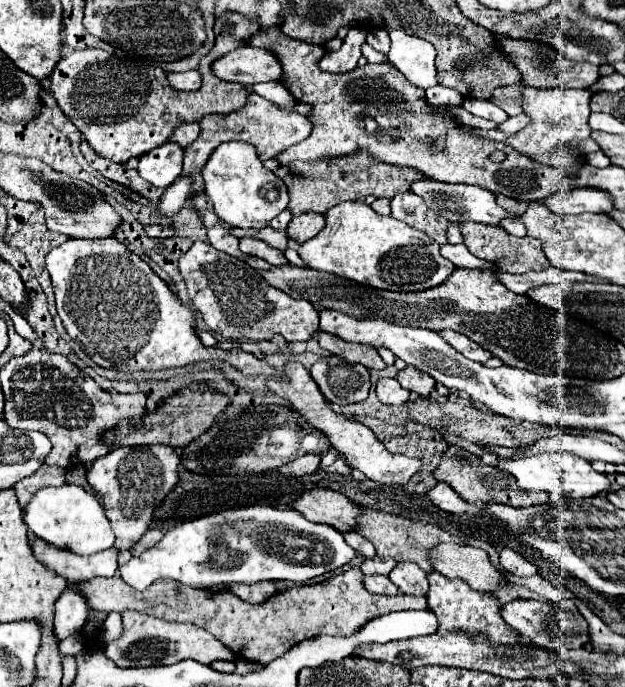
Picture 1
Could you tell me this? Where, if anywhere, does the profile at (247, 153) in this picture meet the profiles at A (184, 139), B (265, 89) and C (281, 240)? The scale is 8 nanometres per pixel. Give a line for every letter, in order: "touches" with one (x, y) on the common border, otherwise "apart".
A: apart
B: apart
C: touches (251, 228)

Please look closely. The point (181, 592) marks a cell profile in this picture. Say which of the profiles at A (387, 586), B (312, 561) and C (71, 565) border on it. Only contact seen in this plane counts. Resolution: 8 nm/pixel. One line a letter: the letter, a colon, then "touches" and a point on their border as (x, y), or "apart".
A: touches (376, 593)
B: touches (159, 579)
C: touches (96, 577)

